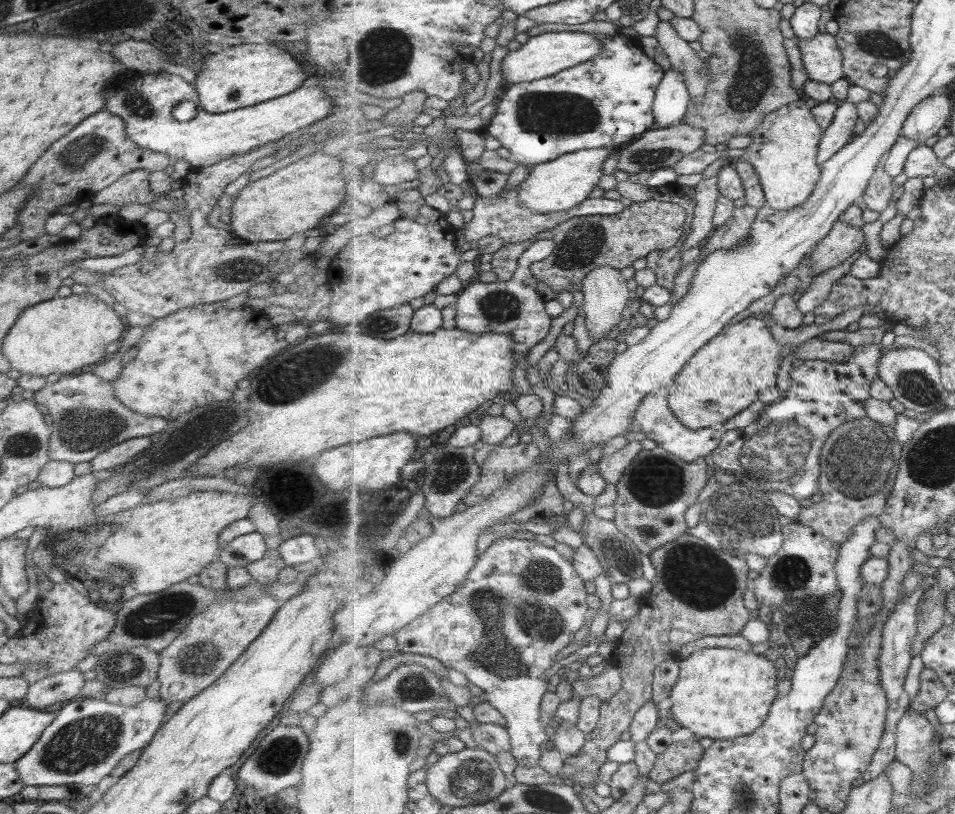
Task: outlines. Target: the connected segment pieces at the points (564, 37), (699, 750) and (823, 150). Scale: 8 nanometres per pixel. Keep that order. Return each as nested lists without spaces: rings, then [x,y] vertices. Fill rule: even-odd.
[[[550,32],[539,36],[533,35],[529,41],[516,52],[511,51],[502,62],[503,81],[507,84],[534,82],[550,78],[574,68],[578,64],[590,62],[592,58],[600,56],[604,52],[604,41],[598,39],[595,34],[586,32]]]
[[[697,738],[675,743],[658,760],[650,773],[651,778],[660,784],[668,784],[686,772],[696,771],[705,760],[707,749]]]
[[[840,102],[836,118],[820,144],[818,163],[824,166],[832,159],[832,156],[837,155],[847,144],[855,140],[856,126],[860,118],[860,111],[856,103]]]

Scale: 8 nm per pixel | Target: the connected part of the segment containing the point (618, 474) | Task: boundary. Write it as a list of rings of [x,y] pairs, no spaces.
[[[636,439],[612,455],[604,456],[598,464],[602,475],[608,479],[610,484],[618,486],[624,478],[626,470],[632,466],[642,450],[644,450],[644,444],[641,440]]]

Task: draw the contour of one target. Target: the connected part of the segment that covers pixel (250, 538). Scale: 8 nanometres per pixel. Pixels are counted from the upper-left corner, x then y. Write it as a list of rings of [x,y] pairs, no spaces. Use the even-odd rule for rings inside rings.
[[[254,530],[233,538],[224,549],[219,550],[219,560],[227,567],[248,566],[250,562],[260,560],[267,551],[265,536]]]

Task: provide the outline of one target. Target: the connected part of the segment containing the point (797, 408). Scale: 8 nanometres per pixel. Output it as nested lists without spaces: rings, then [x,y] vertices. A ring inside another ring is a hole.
[[[881,344],[865,345],[857,348],[856,355],[848,362],[830,362],[830,360],[807,360],[790,372],[793,387],[786,398],[778,403],[771,403],[763,416],[752,426],[726,431],[722,443],[713,452],[715,466],[708,466],[712,477],[723,486],[736,482],[749,485],[750,488],[761,489],[762,492],[786,492],[797,500],[812,498],[822,493],[821,456],[824,446],[832,433],[852,420],[868,417],[866,402],[872,398],[874,381],[881,376],[881,360],[883,346]]]

